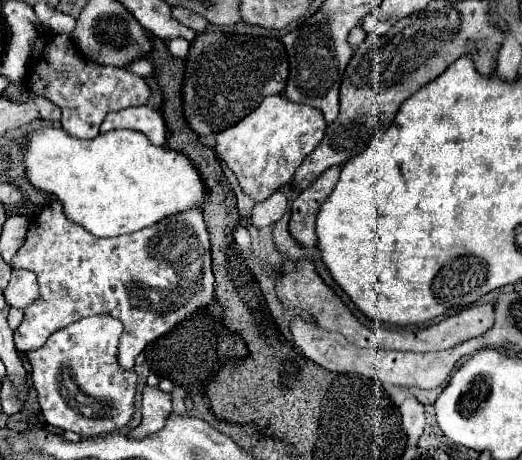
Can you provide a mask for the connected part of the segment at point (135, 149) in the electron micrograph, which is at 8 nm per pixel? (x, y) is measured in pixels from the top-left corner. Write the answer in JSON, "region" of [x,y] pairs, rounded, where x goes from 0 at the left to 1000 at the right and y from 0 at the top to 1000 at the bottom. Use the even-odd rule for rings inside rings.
{"region":[[[79,272],[63,280],[59,298],[48,307],[44,354],[59,407],[105,424],[121,446],[125,472],[163,493],[182,515],[224,515],[266,502],[320,467],[381,450],[397,428],[389,389],[381,389],[381,376],[374,363],[366,363],[366,350],[354,337],[320,320],[301,320],[274,289],[251,280],[190,289],[178,302],[148,302],[136,298],[121,276]]]}

